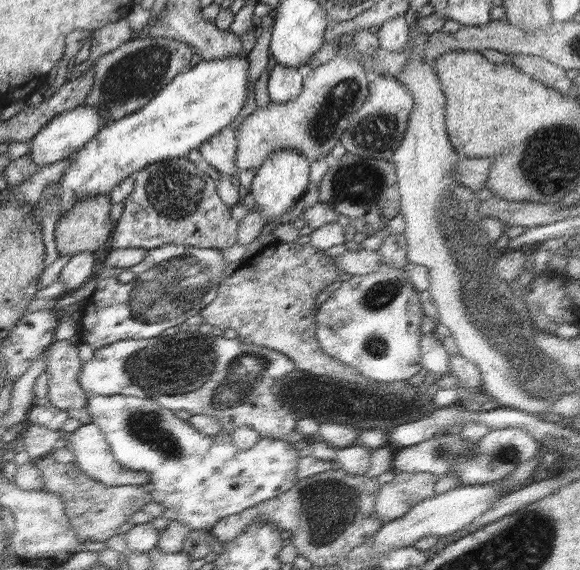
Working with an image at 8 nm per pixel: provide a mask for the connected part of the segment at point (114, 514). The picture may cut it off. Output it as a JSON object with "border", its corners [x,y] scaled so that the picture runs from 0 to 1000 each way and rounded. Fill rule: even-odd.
{"border":[[[88,796],[59,809],[62,819],[74,825],[76,861],[103,868],[114,888],[114,905],[131,942],[141,949],[183,949],[205,935],[207,923],[245,888],[264,881],[262,863],[252,863],[241,853],[183,853],[159,842],[128,812],[100,814]]]}

